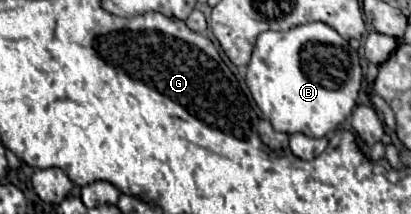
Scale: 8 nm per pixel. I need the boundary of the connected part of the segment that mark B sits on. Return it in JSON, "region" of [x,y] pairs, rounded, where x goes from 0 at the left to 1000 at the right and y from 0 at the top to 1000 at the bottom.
{"region":[[[745,107],[701,145],[642,145],[628,173],[603,294],[599,397],[672,612],[793,640],[866,500],[881,313],[871,248],[808,126]]]}

